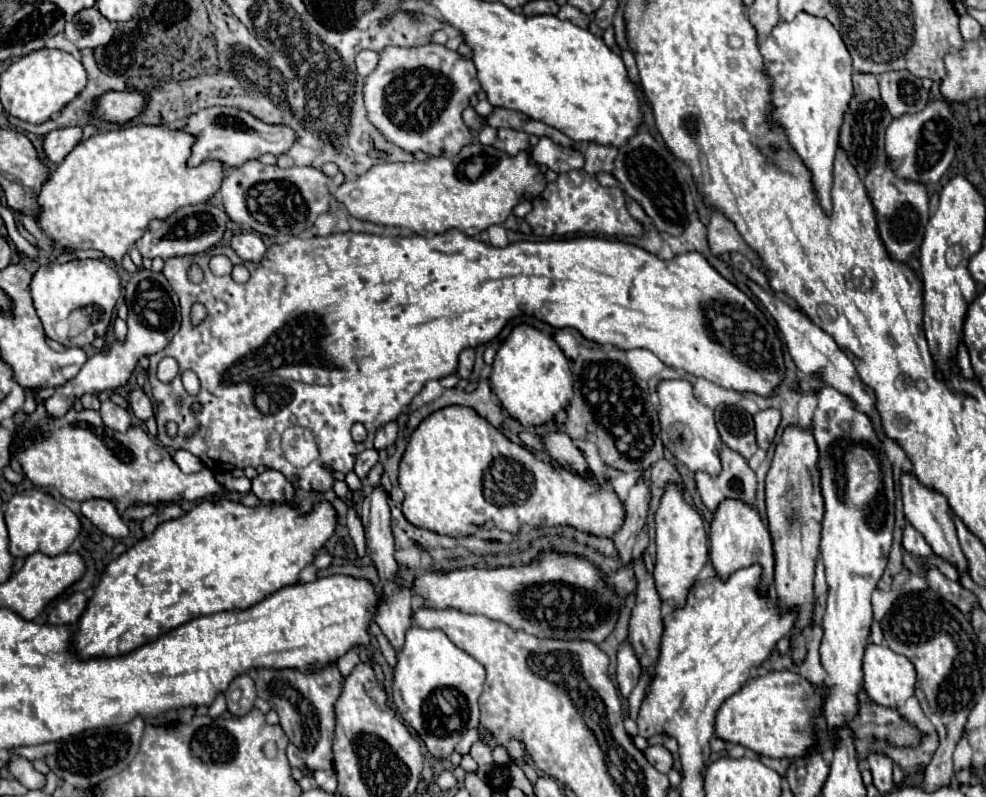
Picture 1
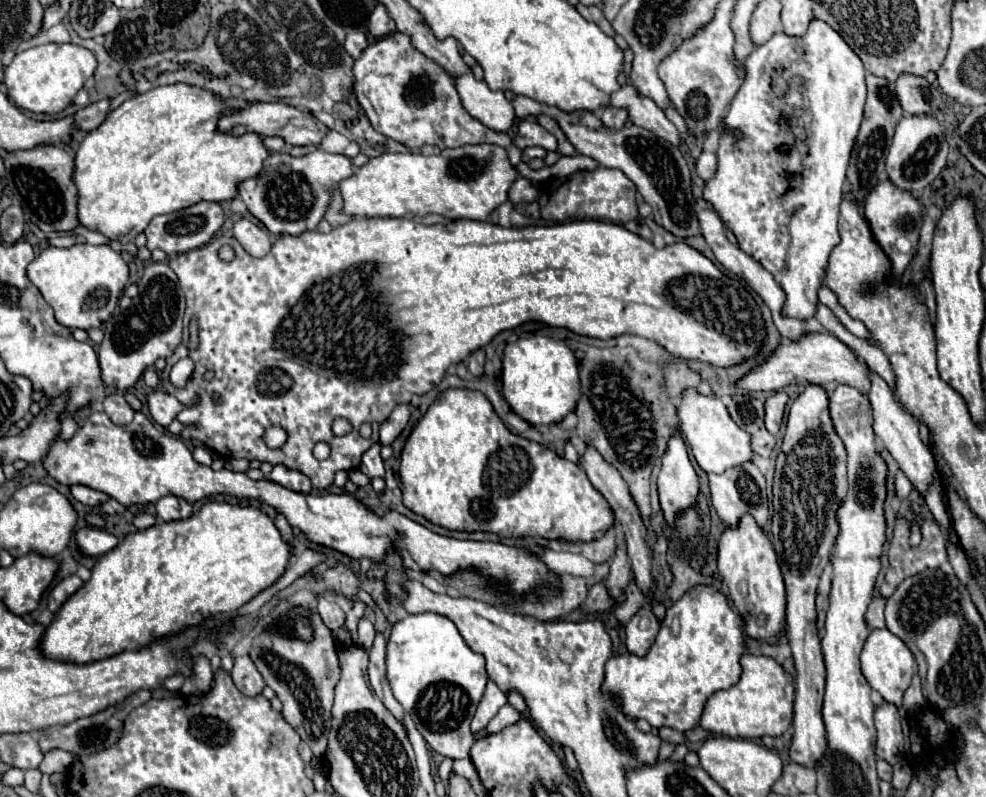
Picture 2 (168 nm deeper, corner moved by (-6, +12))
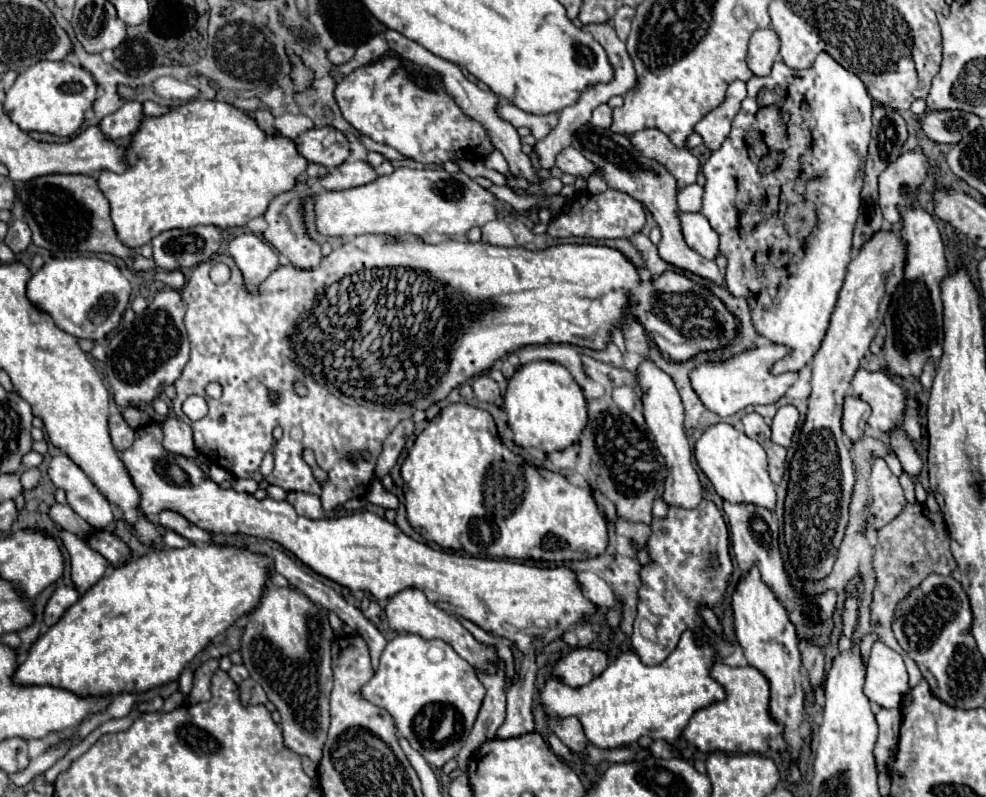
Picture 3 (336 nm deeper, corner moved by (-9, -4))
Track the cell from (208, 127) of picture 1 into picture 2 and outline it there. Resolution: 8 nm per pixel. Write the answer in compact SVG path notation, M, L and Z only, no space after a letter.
M283 102L249 104L247 108L237 110L229 116L221 116L219 128L221 128L221 132L229 132L235 136L245 134L245 132L257 132L261 136L281 136L287 144L293 144L293 146L317 146L329 132L329 128L325 124L321 124L311 112L301 112L299 108L287 106Z

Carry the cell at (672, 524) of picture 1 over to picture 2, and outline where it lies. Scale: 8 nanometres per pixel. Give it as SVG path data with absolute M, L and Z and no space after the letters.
M673 434L667 440L667 452L663 454L657 486L665 520L673 526L675 516L695 504L699 494L699 478L689 462L687 446L679 434Z

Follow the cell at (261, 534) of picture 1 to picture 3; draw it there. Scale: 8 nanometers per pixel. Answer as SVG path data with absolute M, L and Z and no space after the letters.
M190 544L182 550L152 548L148 554L110 570L86 594L82 594L80 600L34 642L28 658L18 666L14 682L26 686L48 684L66 688L78 696L92 696L146 692L148 688L178 680L180 672L200 650L260 604L270 570L272 560L246 546Z

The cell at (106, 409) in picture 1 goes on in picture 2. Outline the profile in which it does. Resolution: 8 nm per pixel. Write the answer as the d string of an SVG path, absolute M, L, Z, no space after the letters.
M111 394L103 402L103 412L113 420L117 426L127 426L133 420L133 408L125 402L121 394Z

